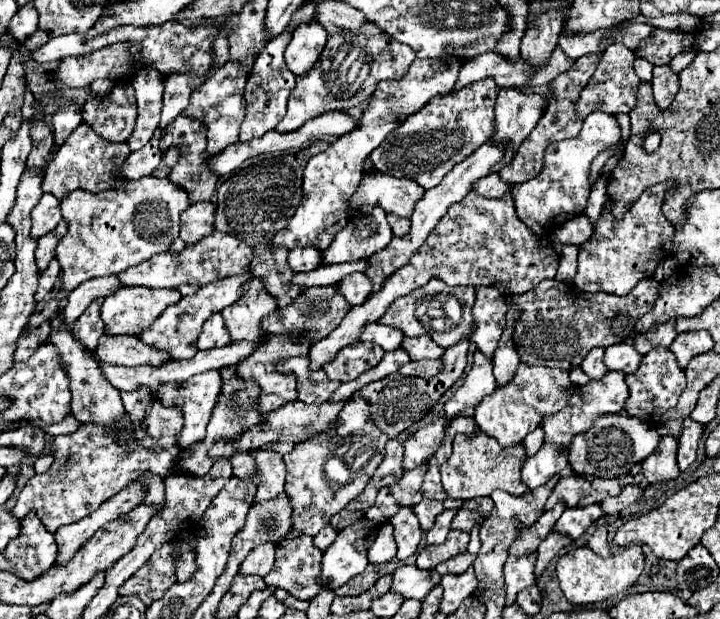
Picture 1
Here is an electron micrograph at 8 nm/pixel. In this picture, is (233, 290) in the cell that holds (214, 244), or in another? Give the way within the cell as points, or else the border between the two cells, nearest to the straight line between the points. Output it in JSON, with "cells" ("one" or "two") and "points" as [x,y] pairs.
{"cells":"two","points":[[199,288],[207,286],[209,285],[209,283],[217,282],[219,279],[226,279],[227,277],[240,275],[242,272],[250,271]]}

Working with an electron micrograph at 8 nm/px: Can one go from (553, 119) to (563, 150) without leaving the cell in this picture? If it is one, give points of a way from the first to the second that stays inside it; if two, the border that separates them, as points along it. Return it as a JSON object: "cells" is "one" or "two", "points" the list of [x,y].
{"cells":"two","points":[[512,186],[537,177],[543,170],[547,147],[550,147],[557,141],[577,137],[581,132],[583,120]]}

